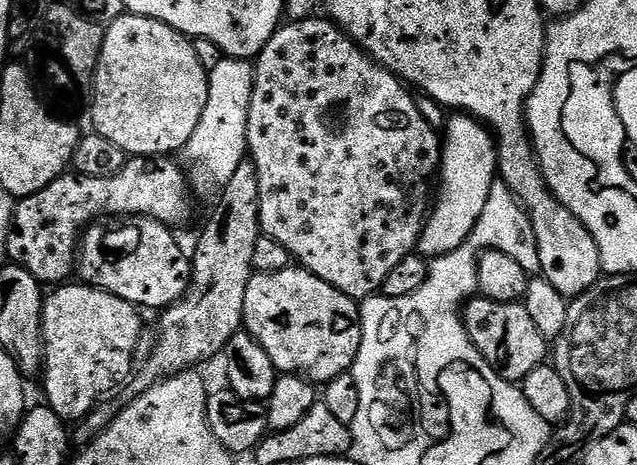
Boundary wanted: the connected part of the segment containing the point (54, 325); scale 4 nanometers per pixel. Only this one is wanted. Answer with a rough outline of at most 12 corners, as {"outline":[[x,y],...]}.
{"outline":[[82,282],[43,301],[43,392],[64,422],[132,371],[135,305]]}

